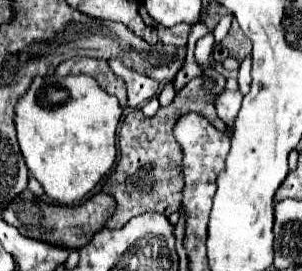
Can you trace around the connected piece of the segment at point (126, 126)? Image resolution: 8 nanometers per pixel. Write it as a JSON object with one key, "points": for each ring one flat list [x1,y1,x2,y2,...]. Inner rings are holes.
{"points":[[203,69,201,77,195,77,189,81,173,99,171,105,161,107,153,117,145,117,139,109,133,109,119,131,119,161,115,171,109,173,109,177,103,183,103,193,113,195,117,201,117,207,105,227,109,229,121,229,131,217,155,211,165,217,181,209,181,197,183,197,183,173,181,173,181,161,183,161,183,151,179,143,173,137,173,127,179,117,185,113,199,113,215,129,225,129,227,125,221,123,213,109,213,97,217,95,219,89,225,87,225,77,219,75,213,69],[205,79,211,79,215,83,215,89,205,87]]}

